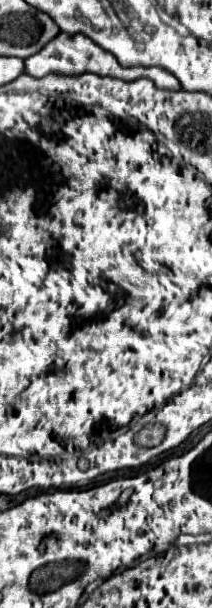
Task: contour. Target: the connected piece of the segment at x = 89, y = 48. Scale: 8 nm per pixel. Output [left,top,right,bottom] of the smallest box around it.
[25,32,181,90]

